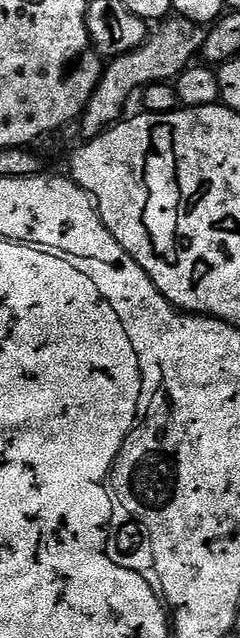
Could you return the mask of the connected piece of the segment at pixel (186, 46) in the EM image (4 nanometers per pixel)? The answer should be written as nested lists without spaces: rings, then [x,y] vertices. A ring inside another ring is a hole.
[[[179,17],[169,18],[161,22],[160,27],[151,32],[144,44],[136,47],[129,55],[117,55],[112,63],[103,68],[100,82],[88,99],[88,105],[82,112],[85,136],[95,137],[101,131],[113,126],[121,118],[120,106],[128,99],[128,94],[139,92],[150,83],[163,83],[175,80],[176,76],[193,62],[192,54],[197,54],[198,39],[193,24]]]

